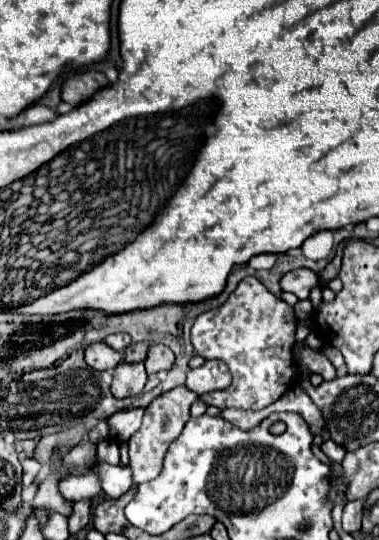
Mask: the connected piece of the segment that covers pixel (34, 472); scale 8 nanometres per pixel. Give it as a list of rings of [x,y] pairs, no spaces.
[[[26,458],[24,462],[22,462],[22,466],[24,466],[24,480],[22,480],[22,484],[24,484],[24,488],[28,488],[28,486],[32,486],[34,484],[34,480],[36,480],[36,476],[40,474],[40,464],[34,460],[34,458]]]

